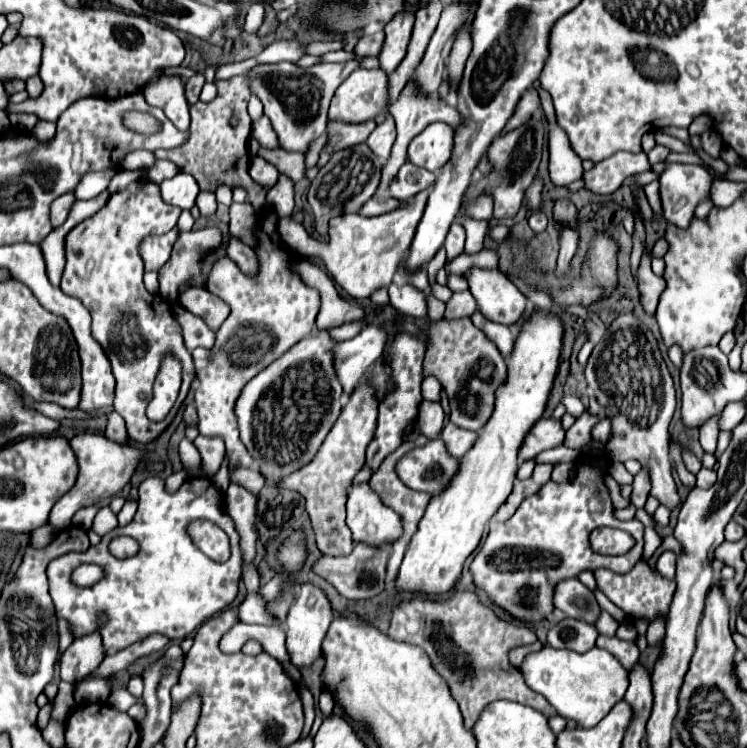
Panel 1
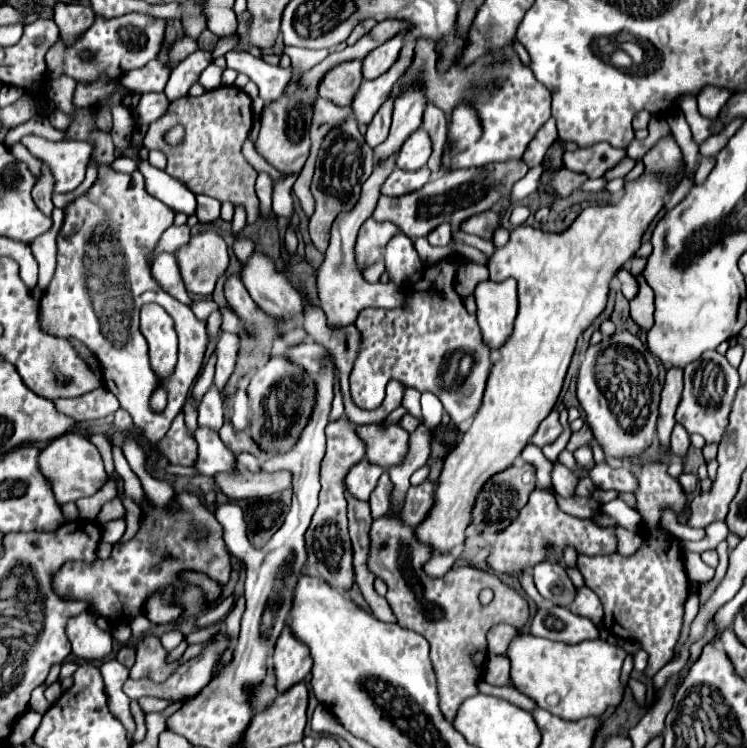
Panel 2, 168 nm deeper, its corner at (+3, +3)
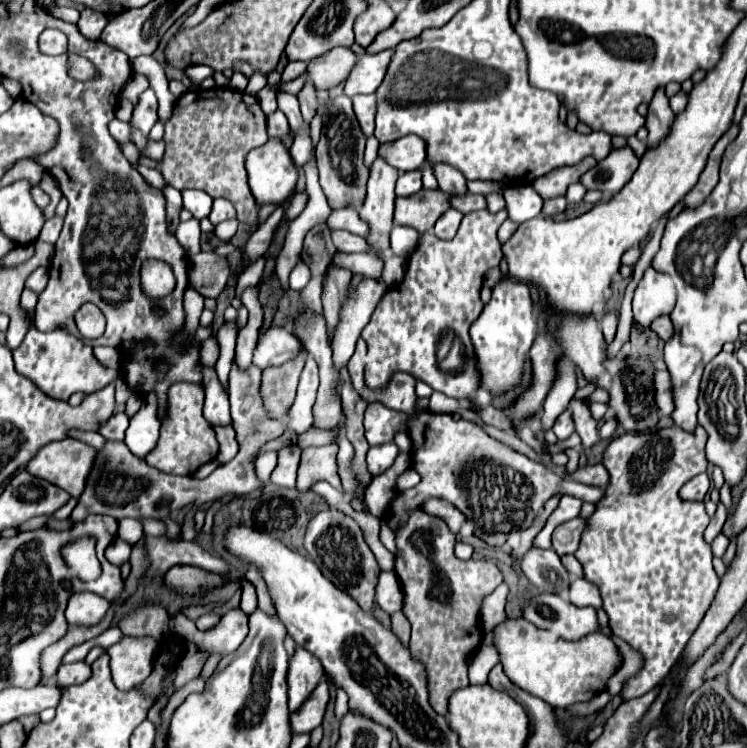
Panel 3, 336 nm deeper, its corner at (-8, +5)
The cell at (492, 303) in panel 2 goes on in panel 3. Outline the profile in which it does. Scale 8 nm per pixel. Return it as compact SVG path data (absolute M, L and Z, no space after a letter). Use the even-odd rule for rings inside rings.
M505 258L500 262L500 270L504 272L504 278L492 288L492 298L484 306L480 318L472 324L470 336L476 348L478 368L482 374L482 388L488 394L500 394L510 388L514 388L520 380L524 360L528 356L528 350L534 342L536 330L538 330L538 314L532 306L528 286L522 282L516 282L508 276L508 266Z

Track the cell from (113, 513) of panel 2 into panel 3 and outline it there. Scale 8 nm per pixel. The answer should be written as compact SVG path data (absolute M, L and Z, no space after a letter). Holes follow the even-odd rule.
M144 518L142 520L144 532L146 534L154 534L154 536L166 536L166 526L160 520L152 520L152 518Z

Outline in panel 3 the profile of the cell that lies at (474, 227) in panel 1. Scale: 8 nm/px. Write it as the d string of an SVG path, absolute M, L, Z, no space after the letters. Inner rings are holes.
M440 188L436 190L420 190L408 198L396 198L394 208L394 224L410 226L418 230L418 234L434 228L436 220L448 210L452 194L444 194Z

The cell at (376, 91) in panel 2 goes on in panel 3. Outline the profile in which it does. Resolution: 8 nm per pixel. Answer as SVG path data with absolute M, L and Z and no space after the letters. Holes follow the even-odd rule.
M358 94L352 98L356 118L362 126L362 132L370 136L374 132L374 118L376 118L376 94Z

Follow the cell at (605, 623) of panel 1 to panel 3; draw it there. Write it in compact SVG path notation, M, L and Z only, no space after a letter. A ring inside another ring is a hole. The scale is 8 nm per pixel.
M574 580L570 584L570 602L576 606L592 606L602 608L602 598L598 586L592 586L588 580Z

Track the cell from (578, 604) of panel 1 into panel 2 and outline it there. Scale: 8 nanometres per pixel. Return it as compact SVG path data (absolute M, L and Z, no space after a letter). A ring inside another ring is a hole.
M537 562L533 566L533 582L539 590L539 594L557 604L557 606L569 606L569 600L573 598L573 592L575 592L575 586L573 582L569 580L569 576L565 574L563 566L557 564L557 562Z

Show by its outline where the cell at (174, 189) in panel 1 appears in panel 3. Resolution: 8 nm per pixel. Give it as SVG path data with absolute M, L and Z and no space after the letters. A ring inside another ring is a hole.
M184 190L182 192L182 200L184 200L184 208L188 212L192 212L194 218L206 218L212 206L212 198L208 194L204 194L202 190Z

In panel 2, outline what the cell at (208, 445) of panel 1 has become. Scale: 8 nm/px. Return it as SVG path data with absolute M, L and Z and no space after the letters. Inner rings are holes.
M215 384L209 386L199 404L199 424L213 430L219 430L223 426L223 402Z

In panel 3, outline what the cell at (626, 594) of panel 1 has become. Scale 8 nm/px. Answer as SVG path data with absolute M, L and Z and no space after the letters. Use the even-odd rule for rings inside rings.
M676 426L672 428L664 428L664 430L650 430L650 432L644 432L644 434L622 434L618 438L614 438L608 448L606 448L606 454L604 454L604 466L606 470L610 472L610 484L606 486L606 494L604 498L596 504L596 512L588 518L588 528L584 530L582 534L582 540L580 540L580 548L576 550L576 558L580 560L582 568L584 568L584 578L590 580L592 584L596 584L600 588L600 594L602 594L602 600L604 600L604 610L610 618L610 628L614 632L614 636L626 640L632 648L640 650L642 656L644 656L644 668L640 670L640 674L636 674L632 680L628 680L628 684L624 686L622 690L622 696L624 700L630 700L630 698L636 698L636 696L642 696L646 694L648 690L656 688L660 684L660 678L664 678L664 674L668 674L668 670L672 670L672 666L678 662L680 654L684 652L684 642L688 642L688 638L692 636L692 630L696 630L696 626L700 624L700 618L704 618L704 614L708 612L708 606L712 604L712 598L716 596L716 588L720 584L720 578L716 576L714 568L712 568L712 548L704 542L702 534L710 522L706 510L704 510L704 504L698 504L698 502L686 502L680 498L680 488L694 476L702 474L708 466L708 460L704 456L704 446L706 446L706 430L702 426L696 428L694 434L688 434Z

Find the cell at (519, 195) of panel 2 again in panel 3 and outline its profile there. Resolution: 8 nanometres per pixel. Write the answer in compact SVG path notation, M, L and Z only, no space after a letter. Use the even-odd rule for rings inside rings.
M506 208L496 214L490 214L488 210L470 212L464 216L458 234L450 242L436 238L432 230L420 236L418 248L408 258L404 280L388 290L374 310L372 320L362 330L362 338L368 344L364 380L370 390L386 388L396 372L412 374L436 392L456 400L472 398L480 388L482 378L468 330L482 312L480 288L484 274L486 270L500 266L502 250L496 232L506 218ZM442 334L452 334L450 350L458 350L458 364L454 368L448 368L446 360L438 358Z

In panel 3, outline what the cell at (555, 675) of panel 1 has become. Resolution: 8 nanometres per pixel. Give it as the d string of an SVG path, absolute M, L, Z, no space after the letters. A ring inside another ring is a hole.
M508 618L492 632L486 632L482 644L494 644L498 648L504 672L518 688L560 710L596 698L602 690L606 690L608 680L618 672L624 660L616 644L602 632L588 634L578 642L568 642L556 638L548 630L536 628L524 618Z

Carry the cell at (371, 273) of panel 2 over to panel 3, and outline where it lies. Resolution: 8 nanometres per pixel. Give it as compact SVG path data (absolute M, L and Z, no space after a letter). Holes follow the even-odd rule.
M336 230L336 232L332 232L332 242L334 242L334 246L336 246L338 252L346 252L346 254L350 254L350 252L370 254L370 250L372 250L372 248L366 244L364 238L354 236L354 234L346 232L346 230Z

